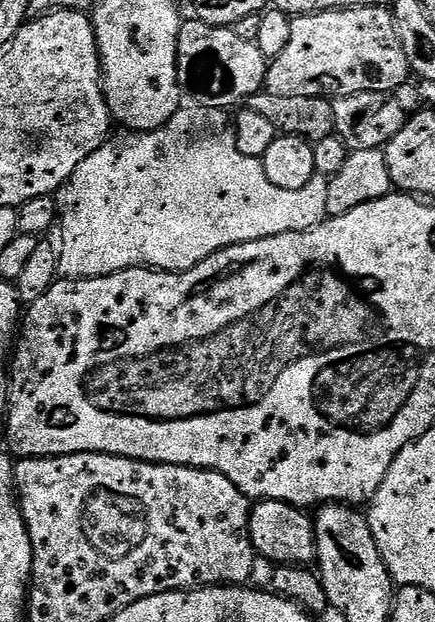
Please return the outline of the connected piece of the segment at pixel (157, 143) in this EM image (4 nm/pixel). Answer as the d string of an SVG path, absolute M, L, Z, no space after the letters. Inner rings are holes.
M182 104L177 114L173 116L163 127L159 127L150 133L135 133L132 131L121 131L121 134L110 136L109 140L103 142L99 151L95 151L69 176L63 186L65 201L59 205L59 230L65 242L59 248L59 269L66 278L80 279L82 277L106 277L112 273L122 273L125 269L148 267L156 271L176 271L185 273L193 269L199 263L203 263L212 253L218 253L232 245L242 245L248 241L258 241L264 237L274 237L280 233L301 233L305 229L314 229L327 217L327 187L329 177L314 175L307 187L299 187L299 191L283 191L267 179L267 171L263 171L261 158L243 155L237 146L237 135L233 132L230 114L225 114L224 108L216 104L189 105Z

